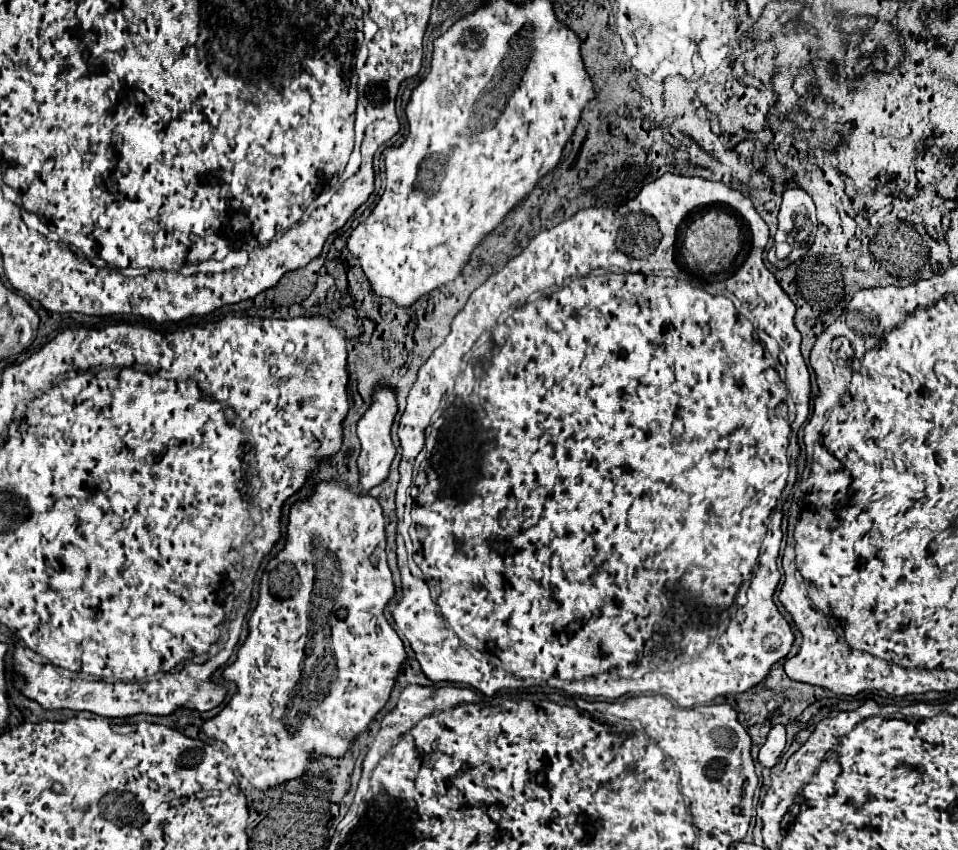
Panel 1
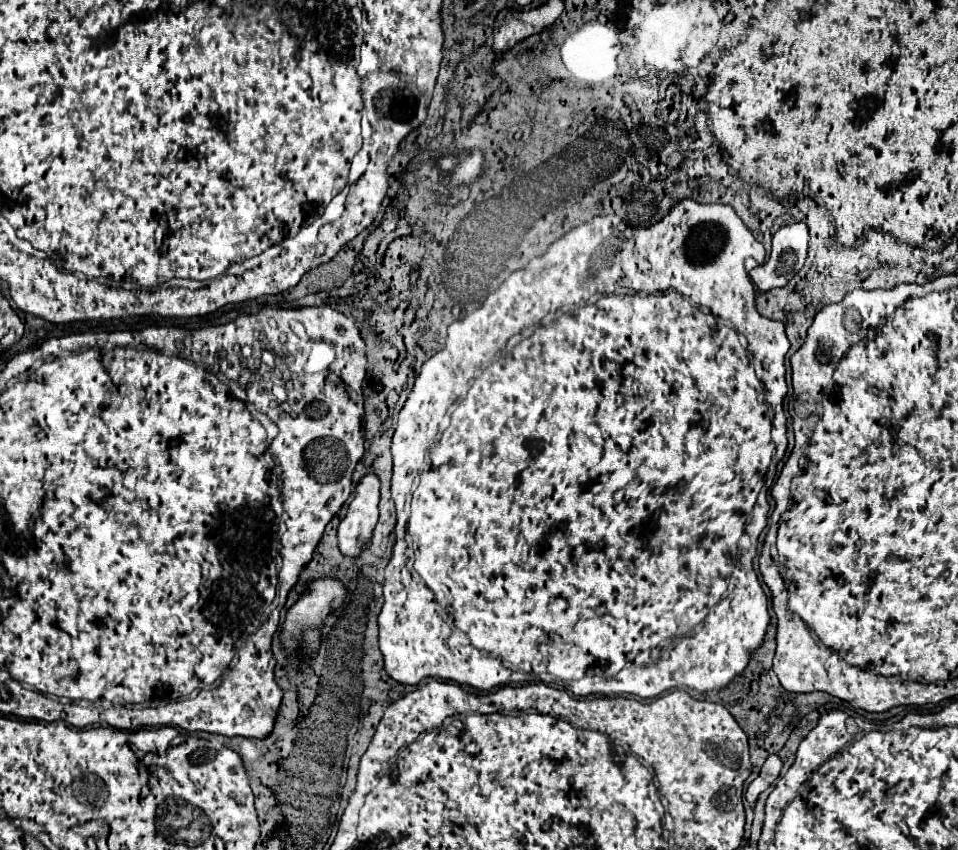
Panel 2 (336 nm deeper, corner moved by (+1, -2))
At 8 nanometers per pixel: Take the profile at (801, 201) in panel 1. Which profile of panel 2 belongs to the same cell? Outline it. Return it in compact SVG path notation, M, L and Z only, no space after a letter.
M805 223L781 227L773 235L769 259L763 265L757 265L753 271L749 271L749 277L757 285L757 289L765 293L775 287L785 287L789 279L803 267L807 257L807 243L809 231Z

